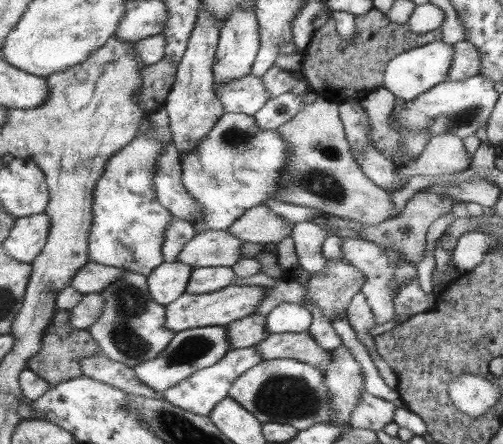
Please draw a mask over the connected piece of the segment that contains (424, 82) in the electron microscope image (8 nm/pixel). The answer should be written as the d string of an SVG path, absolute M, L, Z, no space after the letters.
M441 40L398 54L387 63L383 72L381 87L388 90L395 97L411 101L421 92L445 80L450 62L452 62L452 54L454 54L452 44L444 44Z

